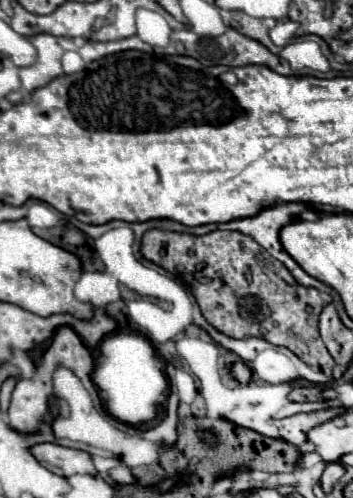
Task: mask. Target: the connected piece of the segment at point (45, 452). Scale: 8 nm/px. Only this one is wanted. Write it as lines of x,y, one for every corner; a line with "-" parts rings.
36,443
30,447
30,453
40,465
44,465
46,469
62,477
76,475
76,473
96,475
92,459
86,451
68,449
58,443

